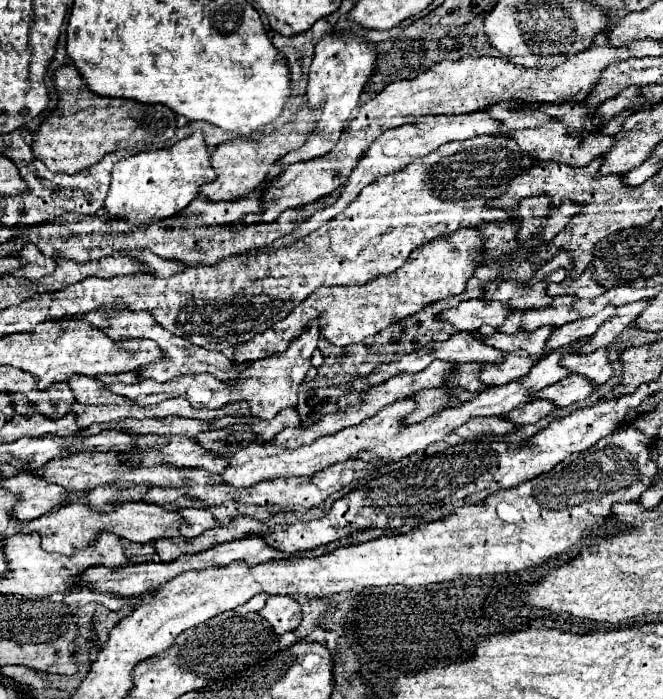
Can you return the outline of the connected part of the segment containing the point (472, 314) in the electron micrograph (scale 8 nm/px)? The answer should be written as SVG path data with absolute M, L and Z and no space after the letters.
M470 299L462 301L454 309L446 309L440 313L442 319L450 321L458 331L476 331L480 325L502 325L514 311L500 301L484 301Z

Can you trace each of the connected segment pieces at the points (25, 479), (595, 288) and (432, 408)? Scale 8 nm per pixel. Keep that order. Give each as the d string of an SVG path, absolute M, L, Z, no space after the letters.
M28 471L6 479L2 487L20 495L20 501L14 505L14 513L12 513L12 517L20 521L36 519L68 503L68 491L64 487L50 483L44 477L38 477Z
M586 269L580 277L576 279L564 279L562 283L554 285L550 283L550 295L576 295L576 297L596 297L608 291L606 287L600 287L596 279L592 279L592 269Z
M440 387L440 389L426 389L426 391L420 391L414 395L414 399L418 401L416 407L412 411L412 415L408 415L408 423L420 423L422 419L434 415L434 413L440 413L444 409L444 405L448 405L450 401L458 401L454 395L452 395L452 389L446 389L446 387Z

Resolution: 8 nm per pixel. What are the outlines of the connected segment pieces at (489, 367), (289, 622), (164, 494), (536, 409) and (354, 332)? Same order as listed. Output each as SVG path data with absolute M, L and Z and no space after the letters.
M526 351L504 353L502 363L484 363L480 381L486 385L492 385L492 387L506 385L514 379L528 375L528 371L534 367L534 363L536 363L536 359L532 359L532 355L528 355Z
M272 595L260 615L274 627L278 635L294 631L302 621L302 607L296 599L284 595Z
M152 487L148 493L146 493L146 501L148 503L158 503L158 505L168 505L172 501L176 501L180 496L185 496L187 488L170 488L164 489L161 487Z
M532 399L530 403L510 411L506 415L506 419L510 419L516 425L530 425L530 423L536 423L536 421L548 417L554 411L554 407L556 405L548 403L548 399Z
M476 227L460 229L448 237L434 239L432 243L414 249L408 261L394 273L378 275L376 279L360 287L320 287L320 291L314 291L308 299L304 299L304 303L300 303L300 307L296 307L286 319L256 335L248 343L238 345L230 357L232 361L254 361L280 353L294 337L304 331L304 327L312 319L318 321L322 335L330 343L340 347L360 343L368 335L376 335L388 325L418 313L428 303L462 293L468 279L474 275L476 267L484 259L484 253L484 239Z

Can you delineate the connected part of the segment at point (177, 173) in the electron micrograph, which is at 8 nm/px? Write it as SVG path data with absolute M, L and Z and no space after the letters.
M196 131L168 149L142 151L120 159L116 163L116 175L112 177L104 209L112 219L126 219L134 227L146 227L148 223L180 213L192 199L196 199L200 185L214 177L216 173L210 165L210 149L204 143L204 135Z

